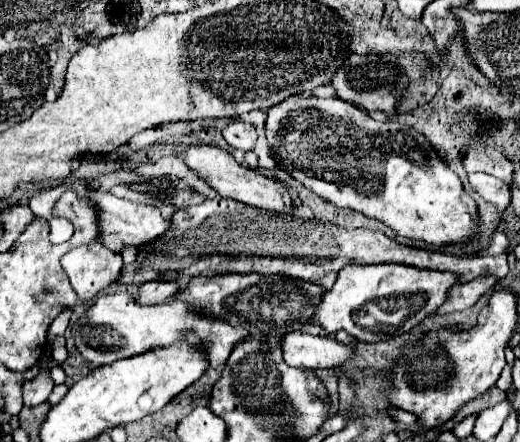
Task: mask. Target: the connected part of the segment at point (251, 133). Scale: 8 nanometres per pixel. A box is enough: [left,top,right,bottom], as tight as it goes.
[223,119,257,151]

